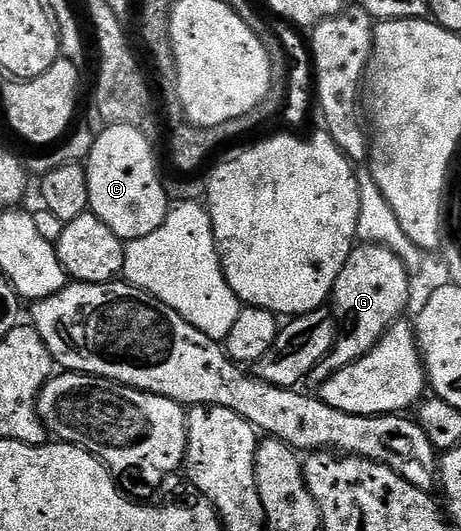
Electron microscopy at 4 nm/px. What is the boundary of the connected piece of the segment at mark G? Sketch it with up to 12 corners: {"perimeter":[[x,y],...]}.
{"perimeter":[[357,244],[330,308],[336,347],[307,384],[365,357],[414,285],[394,251]]}

